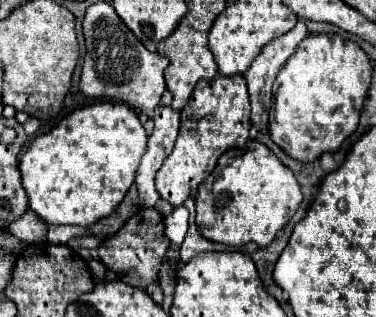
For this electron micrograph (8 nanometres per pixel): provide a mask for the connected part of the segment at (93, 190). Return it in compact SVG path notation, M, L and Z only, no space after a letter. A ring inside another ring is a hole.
M99 101L95 105L75 109L71 115L61 119L49 133L35 137L31 147L21 157L19 171L31 209L47 225L95 225L99 219L111 215L127 195L129 187L135 181L135 169L139 167L145 147L147 133L133 109L129 109L127 105Z

